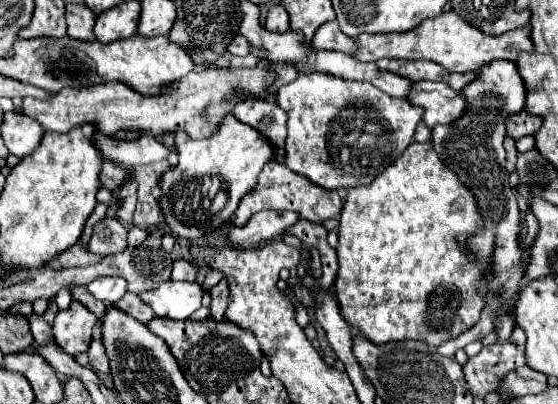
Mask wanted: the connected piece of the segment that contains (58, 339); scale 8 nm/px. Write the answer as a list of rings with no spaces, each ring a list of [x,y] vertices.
[[[71,301],[71,307],[59,311],[53,321],[55,343],[69,355],[79,355],[89,349],[91,331],[97,317],[79,301]]]

